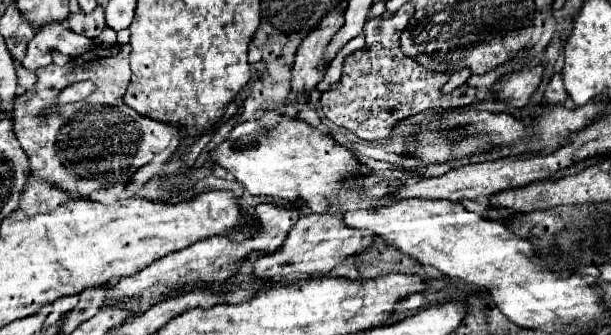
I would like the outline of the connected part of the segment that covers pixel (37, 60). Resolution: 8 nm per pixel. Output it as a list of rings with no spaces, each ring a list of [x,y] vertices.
[[[50,23],[38,29],[34,39],[28,43],[28,51],[26,51],[22,65],[28,71],[36,71],[52,63],[52,51],[60,51],[64,55],[78,57],[90,51],[92,45],[94,45],[92,39],[72,33],[70,29],[62,27],[62,23]]]

